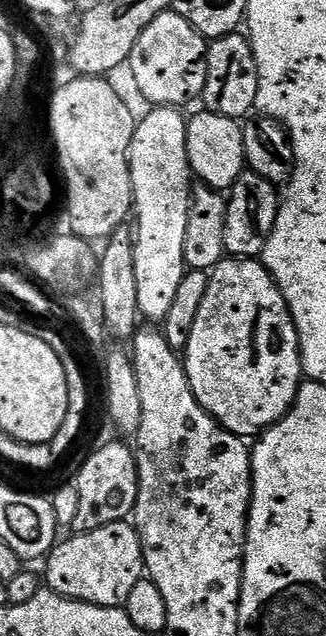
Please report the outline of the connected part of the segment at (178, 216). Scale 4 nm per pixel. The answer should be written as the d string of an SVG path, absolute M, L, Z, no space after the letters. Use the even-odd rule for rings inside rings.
M154 106L150 115L140 116L137 128L131 141L129 150L129 168L131 169L131 185L133 186L133 210L132 214L137 215L137 235L133 239L133 260L135 261L135 286L137 288L137 304L141 310L140 318L142 320L150 319L150 324L157 325L165 320L168 310L171 309L172 302L175 301L175 293L179 285L183 282L186 273L185 258L183 257L183 237L187 237L187 217L189 216L189 201L191 198L191 172L189 170L189 158L187 157L187 122L186 116L181 116L182 112L175 107Z

